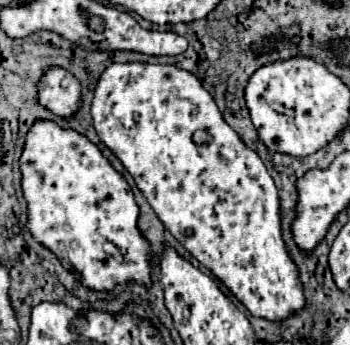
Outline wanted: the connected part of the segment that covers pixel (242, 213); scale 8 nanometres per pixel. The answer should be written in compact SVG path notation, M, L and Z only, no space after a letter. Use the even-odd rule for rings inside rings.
M112 63L102 75L100 81L96 85L94 91L94 99L92 99L92 121L94 121L94 129L100 137L100 141L122 161L122 165L126 167L126 171L132 175L132 179L136 181L136 187L142 191L142 195L146 197L146 201L150 203L150 207L154 209L154 213L160 217L160 221L164 223L164 227L190 251L192 257L198 259L200 265L208 267L244 305L246 309L254 315L254 317L264 317L270 321L280 321L292 315L292 311L298 311L304 307L304 293L302 293L302 285L298 281L298 271L296 265L292 263L292 259L286 253L282 235L280 235L280 213L278 213L278 189L270 177L270 173L266 171L266 165L262 163L262 159L258 157L256 151L252 151L250 147L244 145L244 141L240 139L240 135L224 121L214 97L200 85L200 81L196 79L196 75L192 75L190 71L178 69L174 65L150 65L150 63ZM198 129L206 129L210 133L210 141L206 145L198 145L192 137L194 131Z

